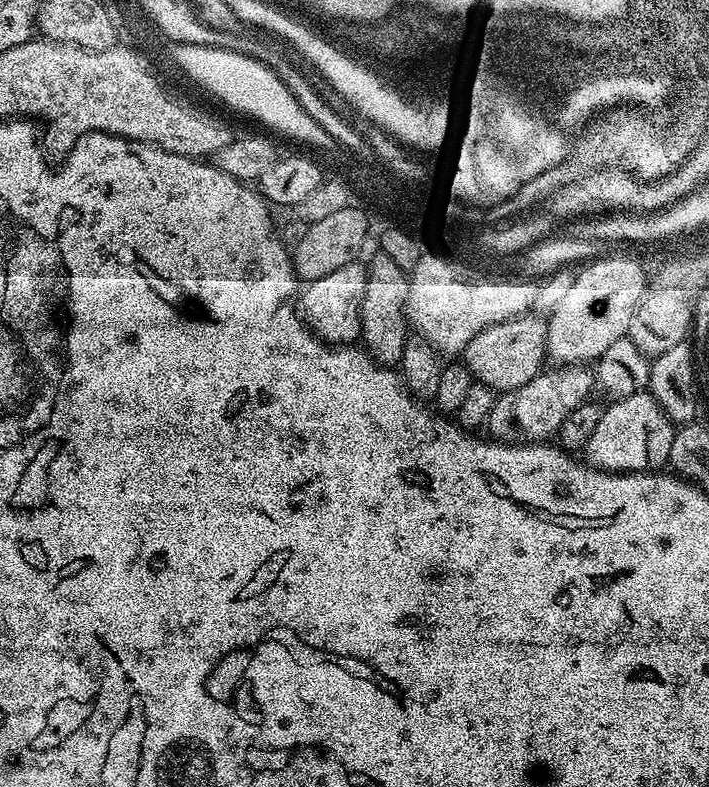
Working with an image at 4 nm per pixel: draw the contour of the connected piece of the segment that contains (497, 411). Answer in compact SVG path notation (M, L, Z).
M569 364L555 369L557 372L541 371L530 382L509 392L497 395L496 404L488 415L487 431L501 442L548 442L559 433L566 414L574 406L585 403L594 392L594 372L583 364Z

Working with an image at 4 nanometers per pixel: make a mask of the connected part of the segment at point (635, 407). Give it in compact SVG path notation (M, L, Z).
M635 392L630 398L611 401L607 407L601 411L598 426L594 426L594 434L588 439L587 463L604 472L663 469L670 458L670 442L674 442L676 428L651 392Z

